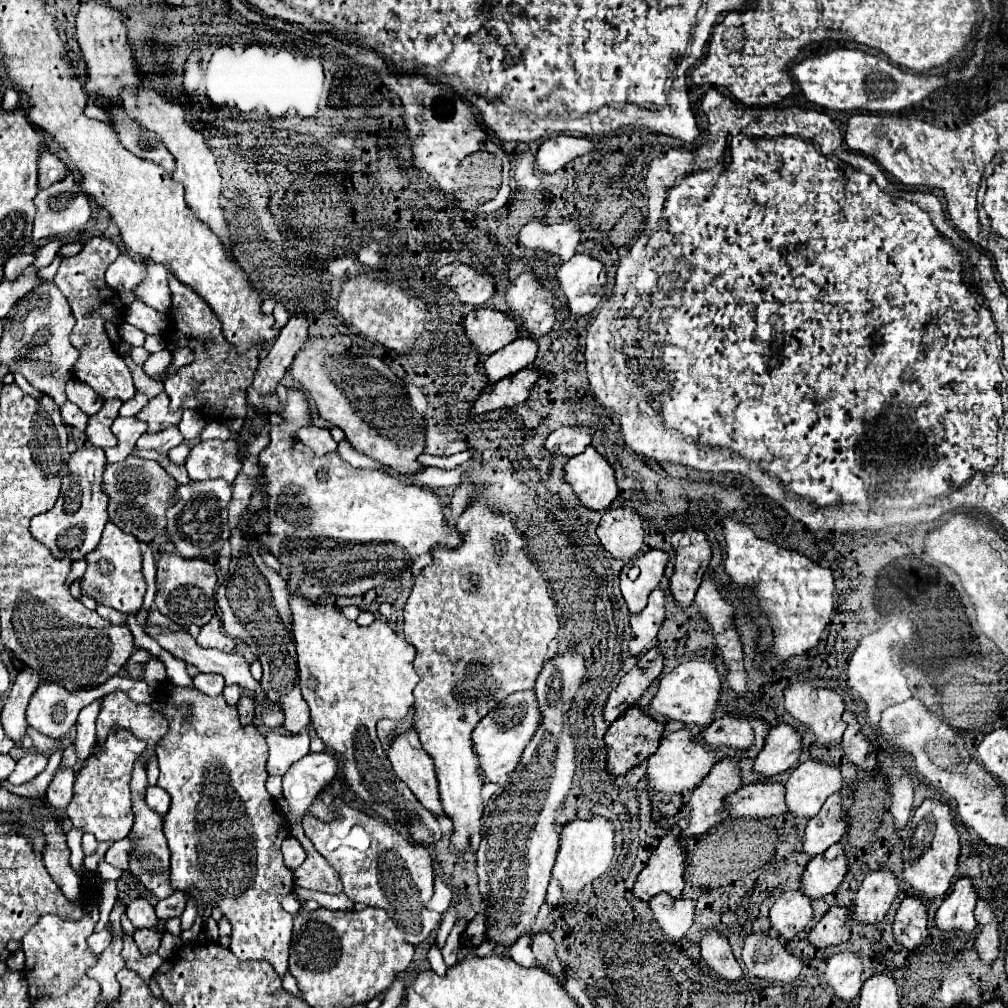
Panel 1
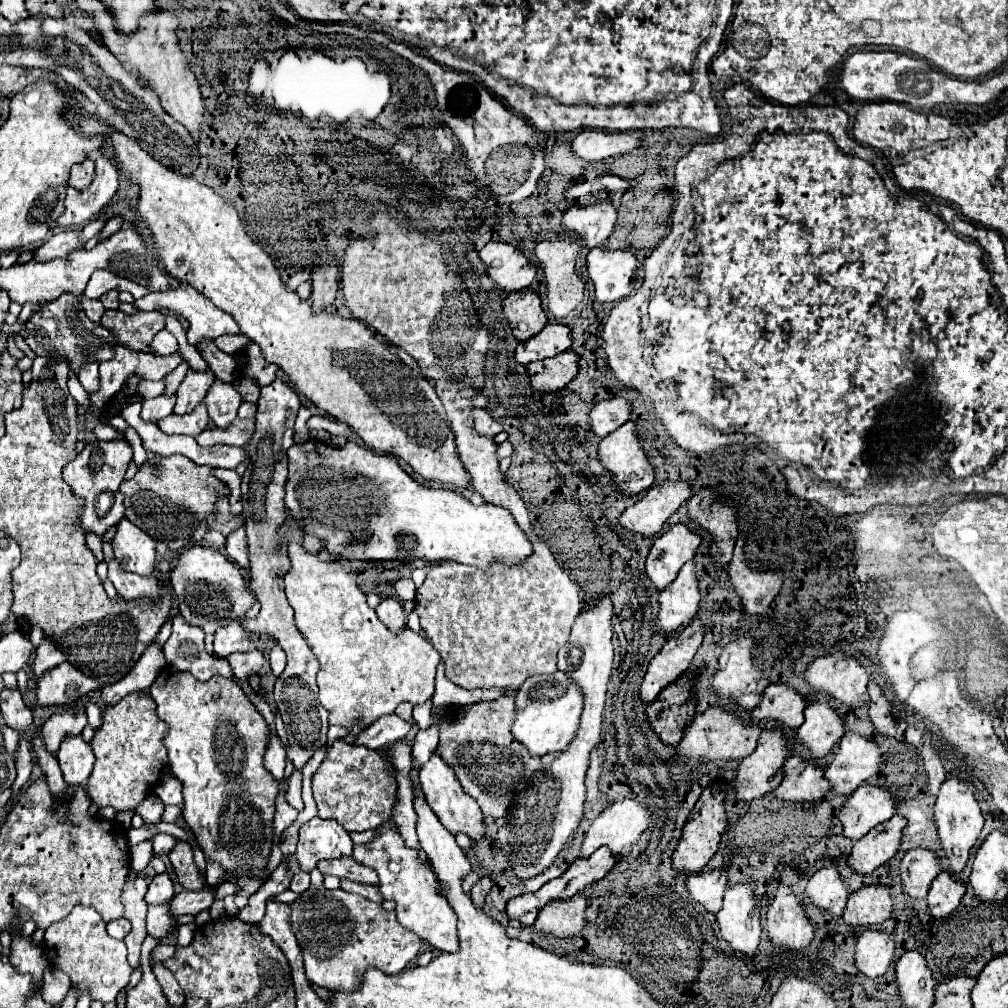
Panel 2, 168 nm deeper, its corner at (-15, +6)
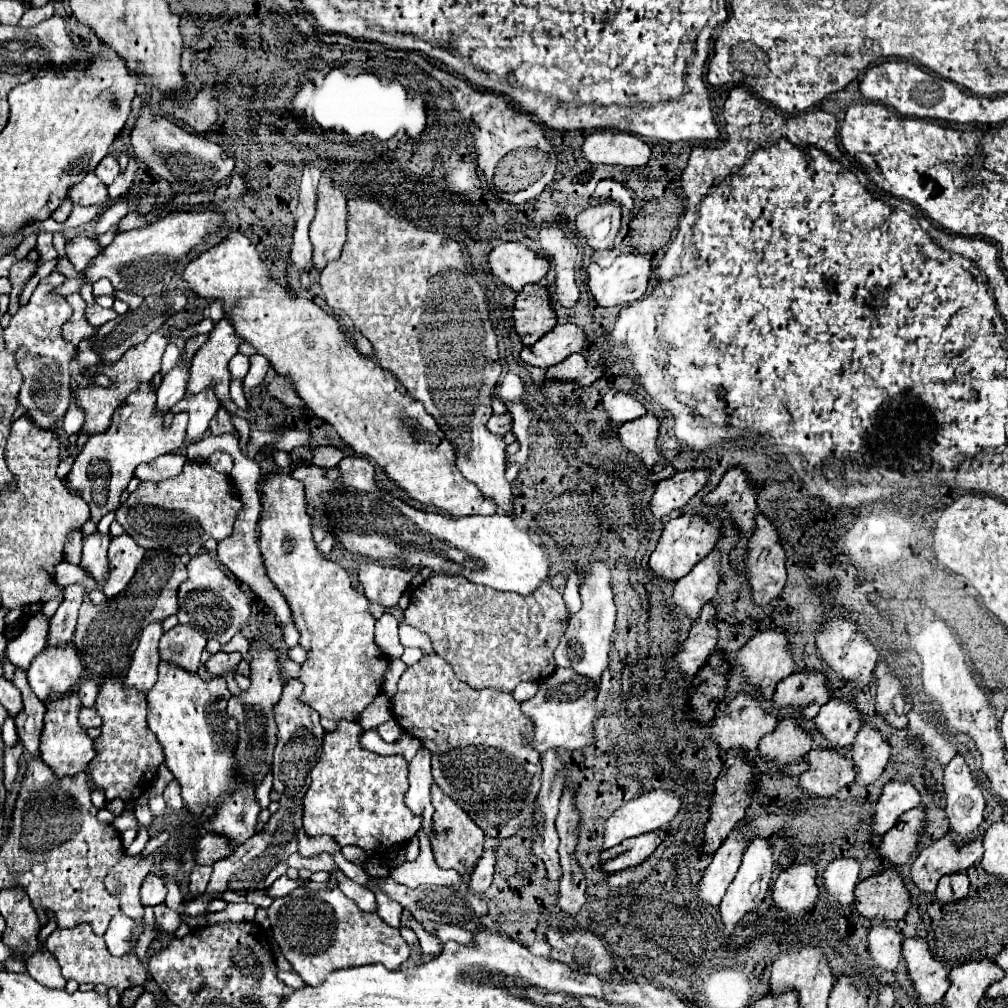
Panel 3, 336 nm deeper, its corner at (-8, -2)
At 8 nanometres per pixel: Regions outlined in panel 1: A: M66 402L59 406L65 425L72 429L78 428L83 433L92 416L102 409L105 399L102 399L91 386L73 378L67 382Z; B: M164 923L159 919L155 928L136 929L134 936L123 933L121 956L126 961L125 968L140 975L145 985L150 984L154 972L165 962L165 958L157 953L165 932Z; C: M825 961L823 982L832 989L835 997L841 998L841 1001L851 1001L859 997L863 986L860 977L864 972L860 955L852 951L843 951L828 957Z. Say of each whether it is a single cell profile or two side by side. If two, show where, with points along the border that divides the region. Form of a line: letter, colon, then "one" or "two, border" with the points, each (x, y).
A: two, border (67, 398), (77, 405), (88, 416)
B: two, border (133, 936), (133, 941), (141, 953), (144, 955), (156, 953)
C: one

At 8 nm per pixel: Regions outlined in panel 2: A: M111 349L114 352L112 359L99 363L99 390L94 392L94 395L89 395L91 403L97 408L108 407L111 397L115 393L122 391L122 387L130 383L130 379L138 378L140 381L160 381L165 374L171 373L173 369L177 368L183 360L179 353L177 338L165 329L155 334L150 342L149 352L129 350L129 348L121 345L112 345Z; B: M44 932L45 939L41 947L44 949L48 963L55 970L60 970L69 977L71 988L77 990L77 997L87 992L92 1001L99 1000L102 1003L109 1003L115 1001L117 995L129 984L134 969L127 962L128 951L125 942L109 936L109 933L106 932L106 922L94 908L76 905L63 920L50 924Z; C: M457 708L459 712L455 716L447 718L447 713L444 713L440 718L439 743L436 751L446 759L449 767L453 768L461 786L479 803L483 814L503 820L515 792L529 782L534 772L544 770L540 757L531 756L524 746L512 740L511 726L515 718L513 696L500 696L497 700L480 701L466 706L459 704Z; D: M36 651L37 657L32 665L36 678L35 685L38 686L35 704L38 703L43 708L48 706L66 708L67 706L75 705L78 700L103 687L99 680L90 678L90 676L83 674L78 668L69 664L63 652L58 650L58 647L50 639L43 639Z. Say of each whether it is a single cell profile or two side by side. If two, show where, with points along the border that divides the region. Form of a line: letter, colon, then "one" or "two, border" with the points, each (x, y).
A: two, border (149, 352), (161, 355), (178, 352)
B: one
C: one
D: two, border (65, 661), (50, 669), (36, 679)

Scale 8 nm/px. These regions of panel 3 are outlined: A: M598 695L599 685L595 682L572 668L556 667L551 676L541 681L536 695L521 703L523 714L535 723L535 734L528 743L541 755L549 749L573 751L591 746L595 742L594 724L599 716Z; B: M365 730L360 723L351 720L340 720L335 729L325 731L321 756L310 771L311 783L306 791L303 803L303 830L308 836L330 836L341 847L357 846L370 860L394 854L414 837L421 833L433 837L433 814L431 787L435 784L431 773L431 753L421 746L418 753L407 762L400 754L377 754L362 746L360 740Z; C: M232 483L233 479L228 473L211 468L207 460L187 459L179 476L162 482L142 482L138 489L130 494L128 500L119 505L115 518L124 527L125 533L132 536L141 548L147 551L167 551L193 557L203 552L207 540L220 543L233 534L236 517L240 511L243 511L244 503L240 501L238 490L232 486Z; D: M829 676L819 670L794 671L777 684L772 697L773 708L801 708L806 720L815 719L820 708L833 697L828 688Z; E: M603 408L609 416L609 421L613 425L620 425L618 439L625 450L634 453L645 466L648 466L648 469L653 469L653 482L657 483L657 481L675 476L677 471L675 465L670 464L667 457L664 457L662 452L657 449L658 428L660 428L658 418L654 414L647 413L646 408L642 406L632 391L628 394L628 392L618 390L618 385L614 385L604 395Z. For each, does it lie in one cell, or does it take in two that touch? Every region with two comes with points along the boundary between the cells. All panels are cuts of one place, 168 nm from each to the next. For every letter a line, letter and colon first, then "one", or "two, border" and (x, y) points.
A: one
B: two, border (409, 762), (408, 786), (404, 801), (422, 818), (417, 836)
C: one
D: one
E: two, border (647, 413), (625, 421), (620, 425)

